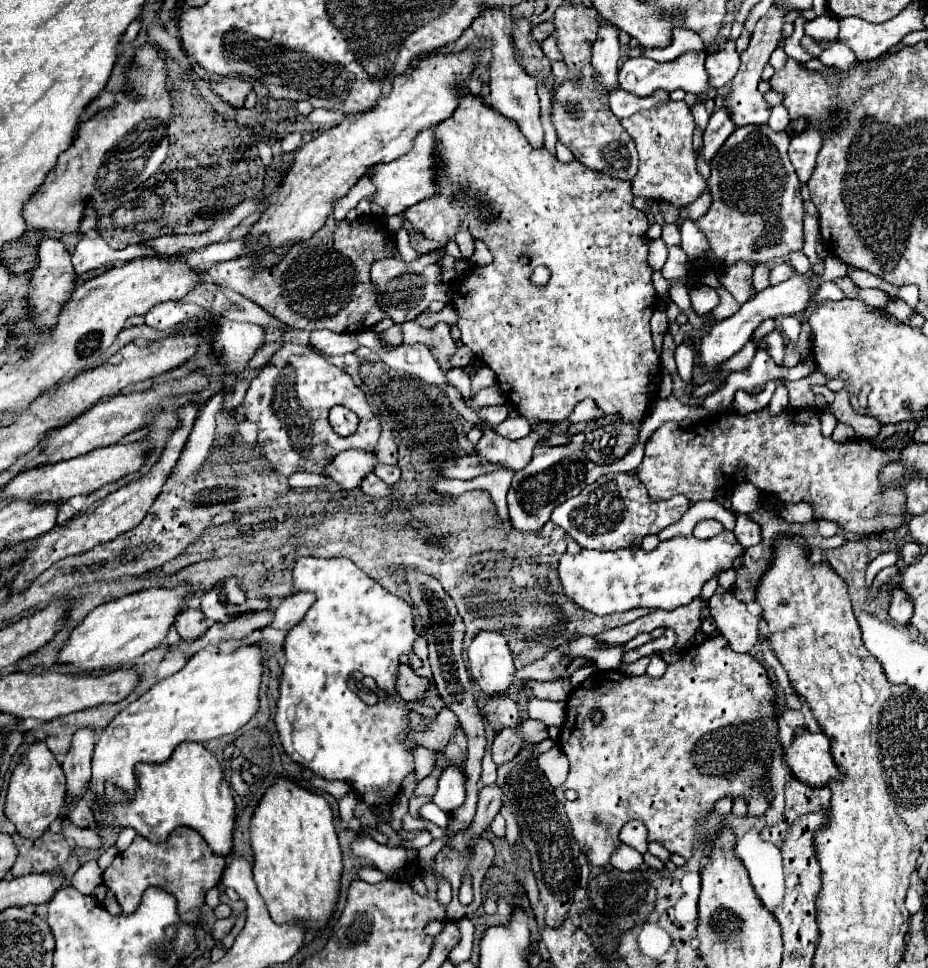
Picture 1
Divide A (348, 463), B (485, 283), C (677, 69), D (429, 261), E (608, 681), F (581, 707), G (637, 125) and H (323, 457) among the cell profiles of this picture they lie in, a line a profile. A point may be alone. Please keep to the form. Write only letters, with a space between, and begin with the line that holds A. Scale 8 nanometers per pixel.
A
B
C
D
E F
G
H

